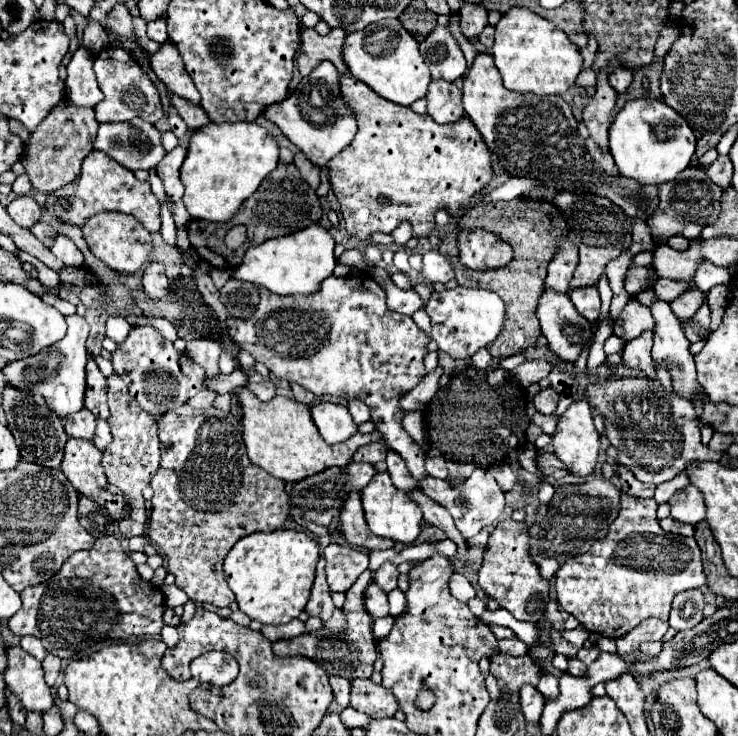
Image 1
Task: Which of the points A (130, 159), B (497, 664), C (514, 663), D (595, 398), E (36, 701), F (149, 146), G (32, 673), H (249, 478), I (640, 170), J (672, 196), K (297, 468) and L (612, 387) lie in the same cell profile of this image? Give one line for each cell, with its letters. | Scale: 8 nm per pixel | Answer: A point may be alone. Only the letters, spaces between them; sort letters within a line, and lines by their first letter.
A F
B C
D L
E G
H
I
J
K

